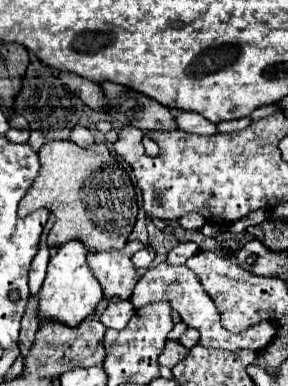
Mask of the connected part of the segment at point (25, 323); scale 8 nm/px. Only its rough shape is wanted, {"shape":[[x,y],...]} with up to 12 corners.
{"shape":[[38,296],[28,300],[19,349],[23,357],[38,332]]}

